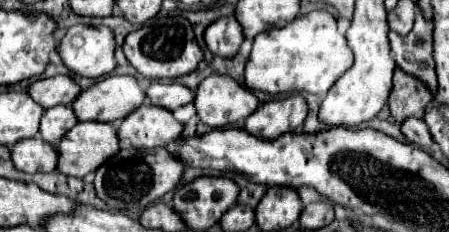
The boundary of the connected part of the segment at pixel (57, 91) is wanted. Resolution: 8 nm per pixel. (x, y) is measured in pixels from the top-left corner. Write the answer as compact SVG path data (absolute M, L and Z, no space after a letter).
M56 75L48 79L38 79L26 87L26 93L40 103L44 109L50 109L54 105L70 105L76 95L80 93L80 87L68 77L68 75Z

